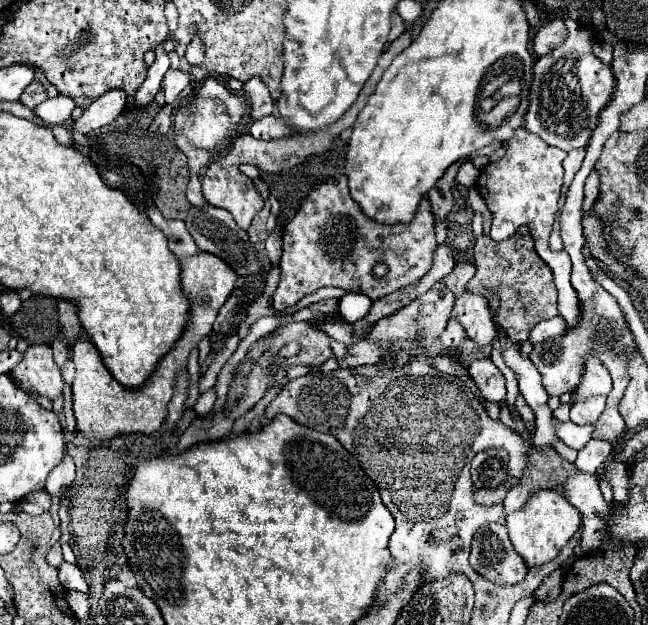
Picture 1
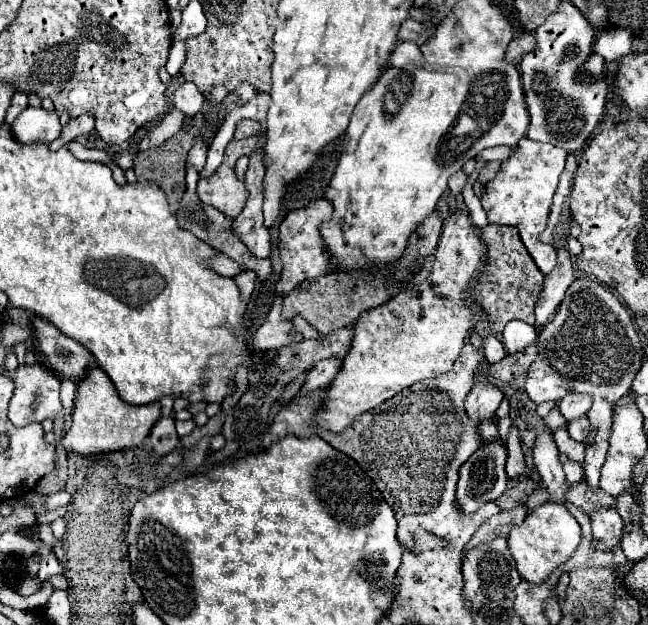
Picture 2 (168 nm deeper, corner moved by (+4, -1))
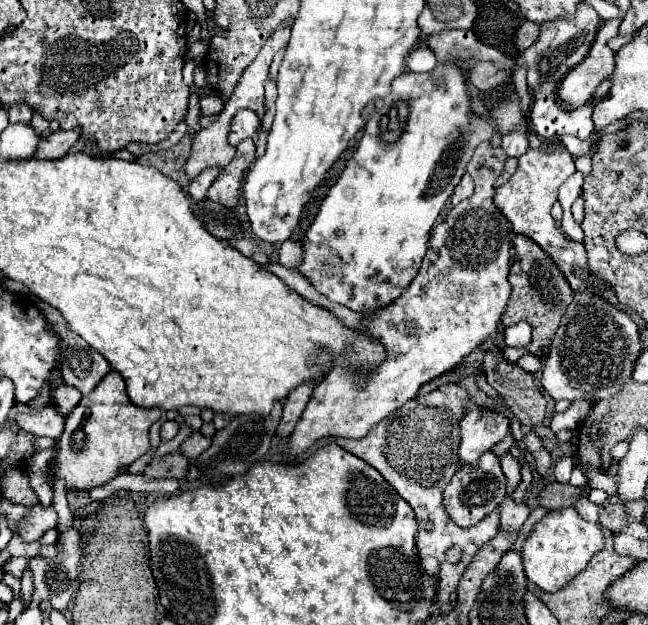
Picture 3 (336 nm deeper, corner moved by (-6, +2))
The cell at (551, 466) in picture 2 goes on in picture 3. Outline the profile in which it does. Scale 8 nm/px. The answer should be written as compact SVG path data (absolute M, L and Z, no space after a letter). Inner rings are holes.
M582 494L582 496L578 496L578 498L574 500L574 508L578 510L578 514L580 514L584 520L598 524L598 506L592 504L586 494Z

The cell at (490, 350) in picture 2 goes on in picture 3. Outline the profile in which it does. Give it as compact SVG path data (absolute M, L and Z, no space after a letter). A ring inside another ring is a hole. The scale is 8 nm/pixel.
M526 354L526 356L520 356L518 358L518 362L516 362L520 368L524 368L526 372L538 372L540 368L542 368L542 360L540 358L536 358L534 354Z

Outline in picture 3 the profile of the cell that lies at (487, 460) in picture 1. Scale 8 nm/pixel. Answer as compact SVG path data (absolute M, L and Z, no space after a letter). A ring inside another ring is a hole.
M490 450L490 452L484 452L476 464L460 466L460 470L454 474L450 484L446 486L444 506L446 506L446 510L450 514L450 518L458 526L470 528L476 522L480 522L486 514L496 510L504 496L506 496L506 476L502 472L498 456Z

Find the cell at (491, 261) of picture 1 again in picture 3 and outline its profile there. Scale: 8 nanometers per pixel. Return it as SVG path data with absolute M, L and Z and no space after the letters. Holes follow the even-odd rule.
M516 234L512 240L512 248L514 248L514 262L510 268L510 276L508 282L512 286L512 294L510 300L506 304L506 312L502 314L502 324L504 326L512 326L514 322L526 320L534 332L532 332L532 344L522 348L506 347L502 353L506 360L516 362L520 356L524 354L534 354L534 356L542 356L544 350L548 350L560 318L566 310L566 304L572 302L572 288L566 282L566 278L562 276L562 272L558 270L558 266L552 262L552 258L530 238Z

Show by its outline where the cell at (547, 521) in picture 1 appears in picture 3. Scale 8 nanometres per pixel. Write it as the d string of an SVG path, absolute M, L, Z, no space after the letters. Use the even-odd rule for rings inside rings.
M572 506L552 510L534 526L534 530L528 534L524 542L522 560L526 578L546 592L556 592L564 584L568 584L580 570L584 570L590 558L600 548L602 532L596 524L590 524L584 518L580 518L580 514Z

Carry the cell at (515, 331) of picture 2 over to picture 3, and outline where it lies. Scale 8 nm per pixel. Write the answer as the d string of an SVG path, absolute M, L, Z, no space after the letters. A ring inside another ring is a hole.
M522 320L522 322L506 328L504 338L506 338L506 344L508 344L508 346L518 346L518 348L522 348L522 346L530 344L530 340L532 340L532 328L530 328L530 324L526 324L526 322Z

